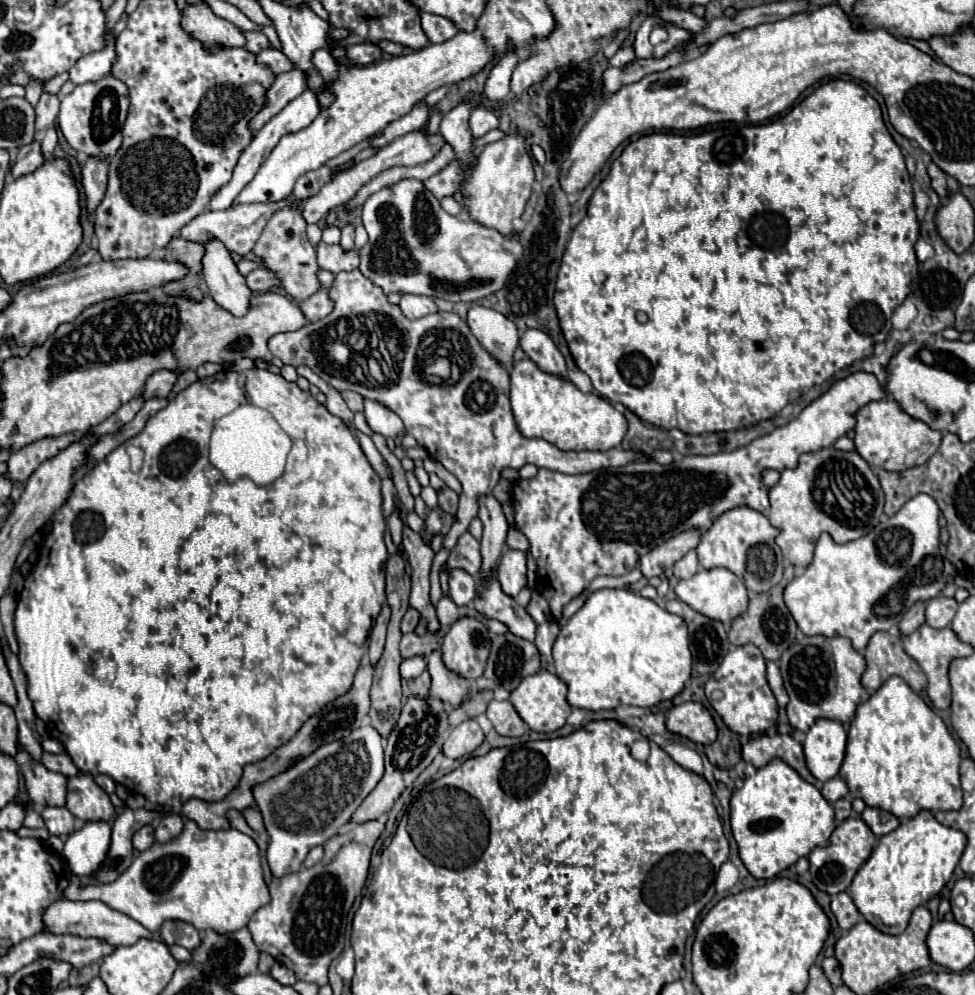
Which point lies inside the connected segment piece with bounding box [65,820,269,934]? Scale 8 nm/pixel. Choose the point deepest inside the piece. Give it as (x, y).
(213, 879)

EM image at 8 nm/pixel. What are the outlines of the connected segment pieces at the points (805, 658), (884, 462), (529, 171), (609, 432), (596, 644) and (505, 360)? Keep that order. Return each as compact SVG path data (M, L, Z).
M803 636L783 652L781 674L785 680L785 690L789 694L787 716L793 728L807 732L815 720L829 718L847 724L855 716L857 704L869 698L861 684L861 676L867 668L865 658L853 650L849 638L823 638L823 636Z
M891 398L865 404L855 414L855 422L855 452L869 466L883 468L887 472L901 472L925 464L941 444L941 432L933 432L927 424L905 416L905 412L901 412L901 408L897 408L897 402Z
M507 136L499 142L487 144L481 156L477 158L477 166L473 168L471 176L463 182L463 206L467 210L469 220L493 228L503 236L515 236L513 222L521 218L525 204L531 196L531 184L535 180L533 174L533 158L525 146L523 138Z
M529 358L511 370L511 408L521 436L543 438L563 452L605 452L621 446L627 432L625 416L597 394L583 394L573 382L541 372Z
M621 588L597 590L587 598L583 608L561 626L553 644L553 660L557 676L569 686L569 704L593 712L613 710L617 706L653 708L665 700L673 700L685 688L693 668L685 620L659 608L653 600Z
M473 306L467 312L467 326L493 358L507 366L513 362L513 350L519 344L519 334L509 318L493 308Z

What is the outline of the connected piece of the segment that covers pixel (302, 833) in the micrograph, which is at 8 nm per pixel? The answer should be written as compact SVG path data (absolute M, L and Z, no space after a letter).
M371 726L353 730L345 740L335 740L319 748L297 768L267 780L255 788L255 800L271 836L267 862L275 878L293 874L301 868L311 846L323 844L349 822L357 806L377 786L383 776L383 746Z

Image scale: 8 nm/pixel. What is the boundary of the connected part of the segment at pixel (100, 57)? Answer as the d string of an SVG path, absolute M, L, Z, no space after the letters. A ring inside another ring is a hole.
M109 38L105 46L97 52L91 52L77 60L77 64L69 70L73 84L85 84L85 82L99 82L101 78L111 74L111 68L115 64L115 40Z

